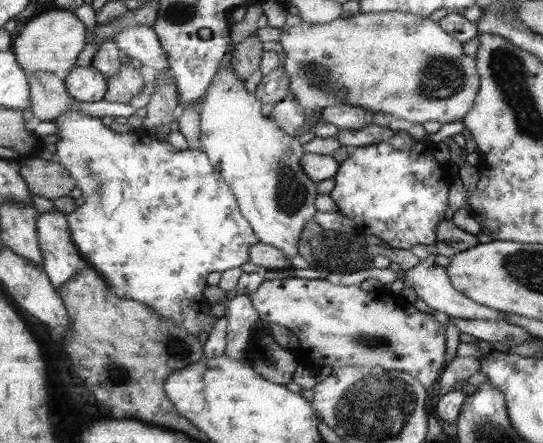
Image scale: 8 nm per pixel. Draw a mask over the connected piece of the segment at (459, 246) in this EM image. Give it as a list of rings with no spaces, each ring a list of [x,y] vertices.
[[[452,219],[439,224],[439,241],[435,245],[437,253],[446,257],[472,249],[479,244],[476,235],[457,227]]]

